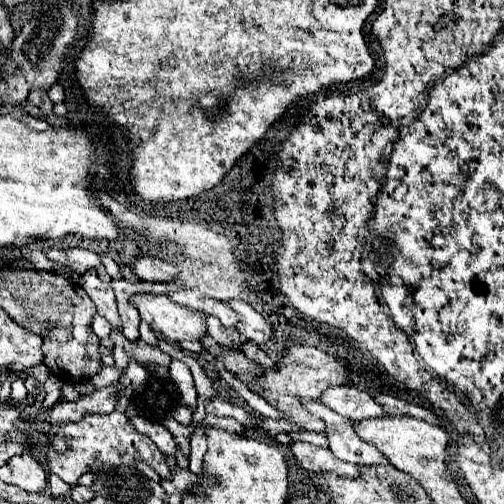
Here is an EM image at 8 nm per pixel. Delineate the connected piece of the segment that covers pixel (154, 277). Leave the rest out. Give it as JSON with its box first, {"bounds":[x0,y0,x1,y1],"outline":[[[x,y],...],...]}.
{"bounds":[134,256,176,282],"outline":[[[144,256],[134,266],[134,274],[140,280],[148,280],[148,282],[172,282],[176,274],[176,266],[170,262],[162,262],[158,258]]]}

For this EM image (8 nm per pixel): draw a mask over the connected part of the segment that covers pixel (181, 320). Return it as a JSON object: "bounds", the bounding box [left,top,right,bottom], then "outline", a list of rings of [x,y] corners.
{"bounds":[132,294,208,342],"outline":[[[136,294],[132,304],[150,328],[170,342],[200,340],[208,332],[204,314],[174,304],[166,294]]]}

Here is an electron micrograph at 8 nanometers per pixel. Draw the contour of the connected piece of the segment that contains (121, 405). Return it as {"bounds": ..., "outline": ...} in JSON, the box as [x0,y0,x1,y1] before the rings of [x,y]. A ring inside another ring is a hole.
{"bounds":[48,396,170,486],"outline":[[[120,396],[114,412],[110,412],[110,414],[84,416],[78,422],[64,424],[62,430],[68,436],[68,450],[64,454],[56,454],[54,450],[48,450],[48,468],[70,486],[78,484],[78,478],[82,474],[86,474],[88,468],[96,468],[96,470],[100,466],[114,466],[116,468],[116,466],[120,466],[120,462],[126,466],[136,466],[136,460],[148,464],[152,470],[156,470],[160,474],[160,478],[170,478],[166,456],[158,450],[158,446],[148,436],[142,436],[134,428],[130,416],[126,414],[130,402],[132,402],[130,398]]]}

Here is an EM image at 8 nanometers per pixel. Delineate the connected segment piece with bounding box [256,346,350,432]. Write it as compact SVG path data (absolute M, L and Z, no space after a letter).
M292 346L284 352L284 356L280 358L278 366L272 370L266 370L266 374L258 380L260 386L256 388L256 392L266 398L268 404L272 404L276 410L284 412L286 416L290 416L290 420L294 424L298 424L304 430L314 430L314 432L324 432L326 426L320 418L316 418L314 414L310 414L302 400L320 400L320 396L330 388L330 386L348 386L350 370L334 356L328 356L326 352L318 350L318 348L306 348L306 346Z

